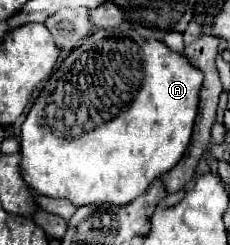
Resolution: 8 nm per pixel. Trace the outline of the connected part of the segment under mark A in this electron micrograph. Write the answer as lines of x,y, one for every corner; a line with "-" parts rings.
97,29
81,47
77,47
61,65
59,69
49,77
45,83
43,91
35,99
25,123
21,125
21,175
25,183
39,195
53,197
53,199
69,199
77,207
81,205
99,205
99,203
111,203
111,205
125,205
139,197
147,187
161,177
165,171
175,167
179,163
181,155
189,147
189,139
193,133
193,123
197,117
197,107
199,107
199,91
203,83
203,73
197,67
191,67
187,63
183,53
171,51
165,43
161,41
147,41
147,39
137,39
137,37
127,37
121,33
121,29

